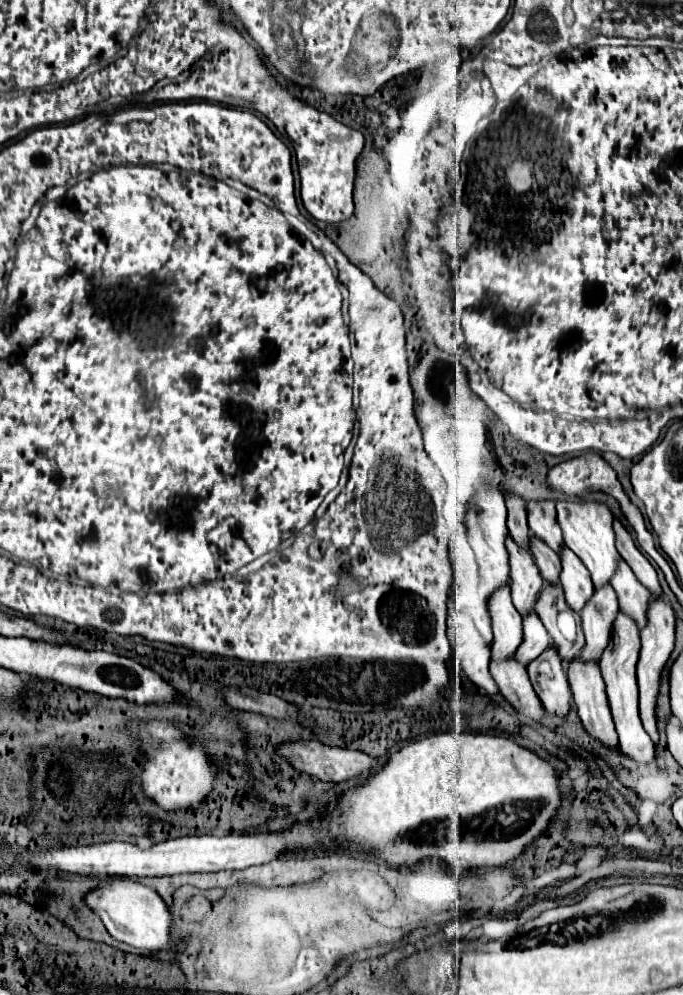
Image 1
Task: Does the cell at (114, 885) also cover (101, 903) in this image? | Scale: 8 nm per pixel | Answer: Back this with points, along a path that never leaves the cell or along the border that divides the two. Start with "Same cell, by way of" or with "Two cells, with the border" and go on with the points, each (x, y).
Same cell, by way of (112, 894)

